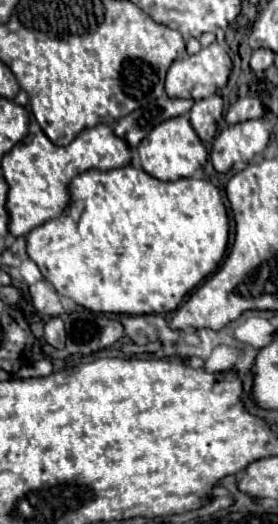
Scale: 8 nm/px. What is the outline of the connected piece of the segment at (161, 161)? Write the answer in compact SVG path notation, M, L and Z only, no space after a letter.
M178 116L174 120L166 120L166 122L158 124L158 128L154 128L154 132L150 132L150 136L146 136L146 140L142 140L142 144L138 146L138 154L140 154L144 172L148 172L150 176L154 176L162 182L190 178L208 160L208 152L186 116Z

